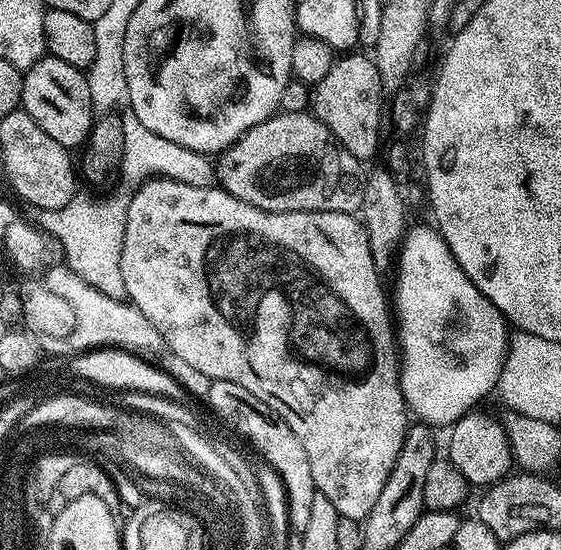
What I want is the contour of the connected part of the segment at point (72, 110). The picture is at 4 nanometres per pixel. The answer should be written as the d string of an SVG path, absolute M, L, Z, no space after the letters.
M46 56L24 71L24 76L21 109L29 113L31 120L35 120L35 124L39 124L39 128L43 128L51 140L66 148L84 147L95 121L86 71L73 67L63 59Z

